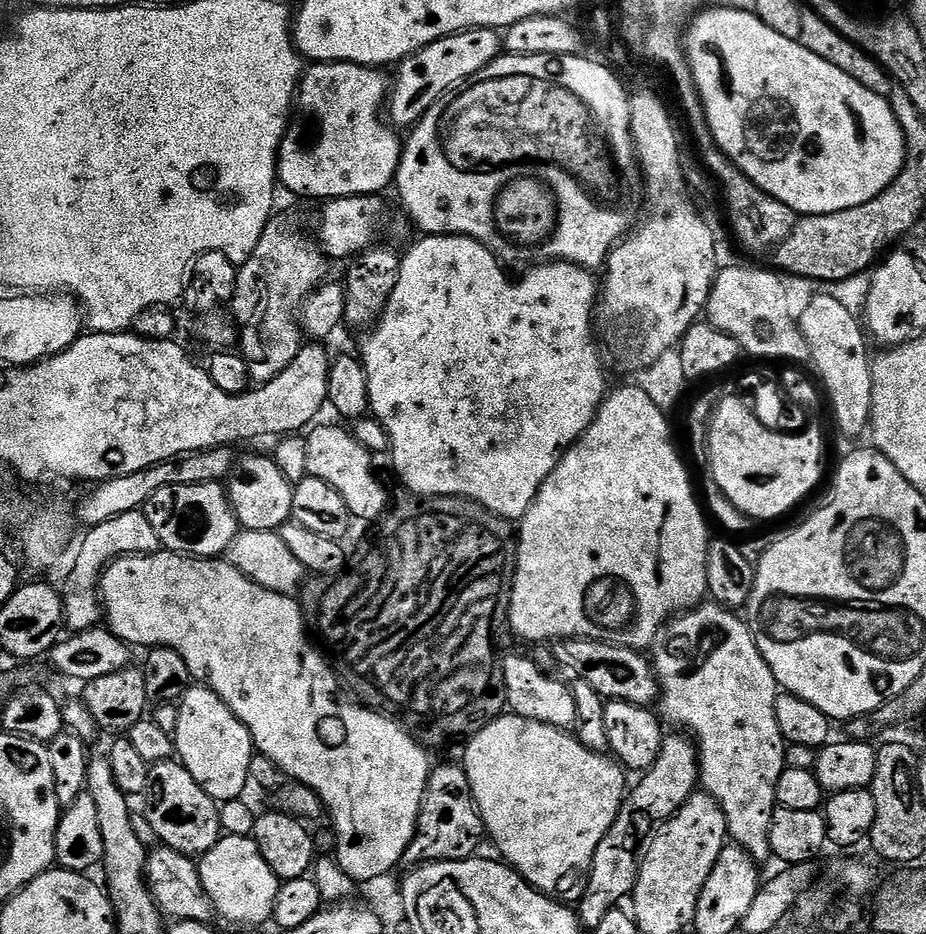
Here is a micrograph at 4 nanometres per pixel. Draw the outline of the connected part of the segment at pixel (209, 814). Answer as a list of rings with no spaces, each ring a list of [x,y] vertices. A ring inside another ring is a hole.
[[[175,759],[163,760],[149,767],[147,800],[146,815],[148,821],[150,826],[154,826],[154,834],[158,834],[160,844],[163,847],[173,848],[187,856],[199,858],[219,842],[222,833],[220,830],[220,809],[217,801],[212,800],[210,794],[206,794],[206,790],[202,790],[202,786],[198,786],[198,782],[194,782],[190,770],[186,770],[184,765]]]

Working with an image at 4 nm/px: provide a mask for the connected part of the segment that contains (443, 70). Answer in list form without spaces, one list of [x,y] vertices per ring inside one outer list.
[[[468,28],[441,40],[427,44],[412,56],[399,61],[395,69],[396,80],[391,81],[386,101],[386,120],[393,129],[411,129],[419,124],[425,112],[438,102],[445,92],[461,85],[474,74],[481,72],[502,54],[502,36],[494,28]]]

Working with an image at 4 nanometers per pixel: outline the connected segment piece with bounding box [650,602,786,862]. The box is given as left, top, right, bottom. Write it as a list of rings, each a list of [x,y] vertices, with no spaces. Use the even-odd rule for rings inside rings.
[[[704,602],[673,616],[661,628],[650,649],[652,669],[660,683],[658,712],[663,723],[679,726],[691,736],[700,759],[699,787],[713,796],[726,818],[731,843],[746,850],[757,862],[772,856],[770,822],[778,807],[776,787],[785,770],[786,741],[778,730],[778,685],[762,658],[747,623],[735,611],[715,602]]]

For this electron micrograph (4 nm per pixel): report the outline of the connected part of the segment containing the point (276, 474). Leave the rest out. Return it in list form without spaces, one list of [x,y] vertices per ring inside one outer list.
[[[271,455],[237,459],[226,477],[228,501],[232,504],[236,523],[249,532],[274,532],[292,520],[293,487],[282,470],[278,470]]]

